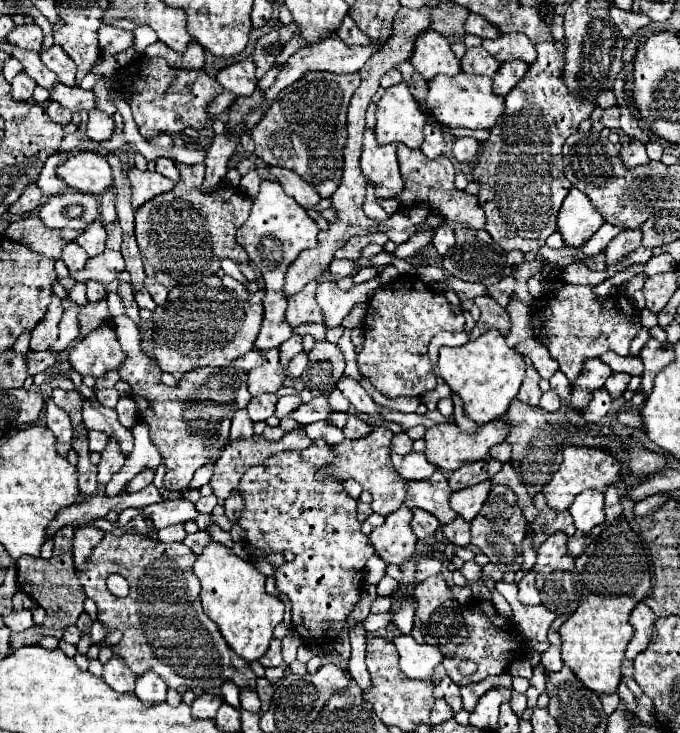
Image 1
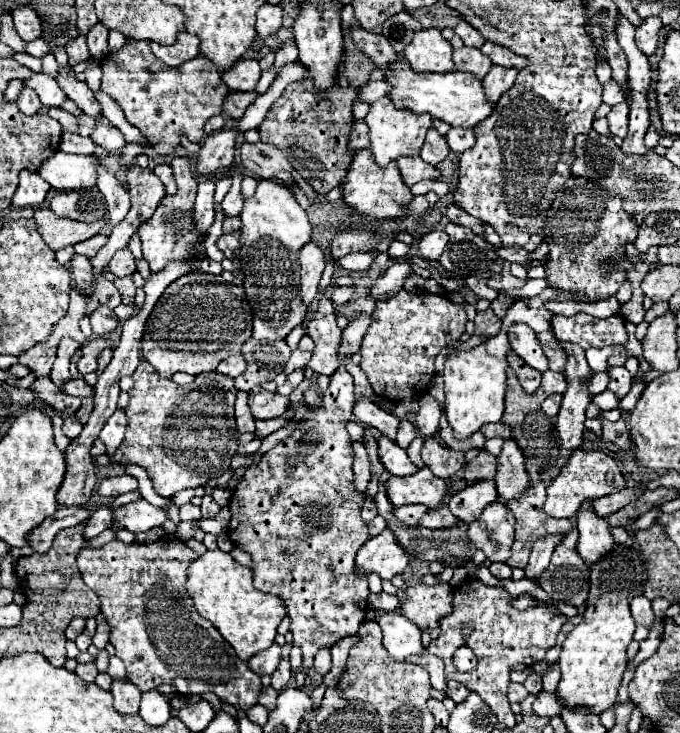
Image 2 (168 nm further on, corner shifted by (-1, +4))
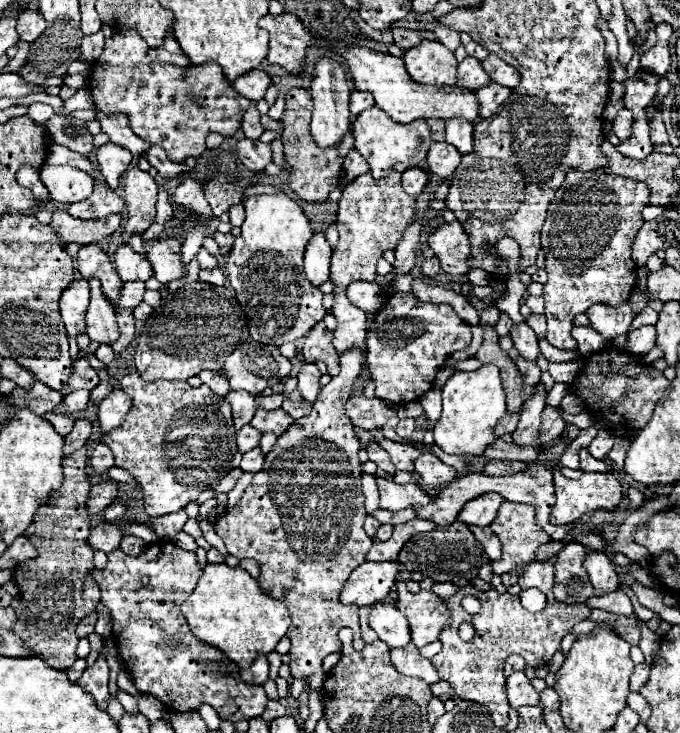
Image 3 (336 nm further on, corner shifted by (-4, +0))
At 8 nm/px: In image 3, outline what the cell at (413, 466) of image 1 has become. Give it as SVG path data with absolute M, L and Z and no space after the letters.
M372 441L372 443L366 447L366 451L368 451L368 459L374 461L374 463L378 465L378 469L382 469L382 471L386 471L386 473L390 473L390 475L396 473L394 463L390 461L390 455L388 455L376 441Z

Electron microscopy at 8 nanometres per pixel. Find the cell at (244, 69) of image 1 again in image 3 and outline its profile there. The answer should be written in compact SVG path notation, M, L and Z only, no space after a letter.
M252 69L252 71L244 73L244 75L240 75L240 77L232 83L232 87L234 87L242 97L246 97L246 99L250 99L250 101L260 101L260 99L264 97L268 85L270 85L270 77L268 77L268 73L262 71L262 69Z

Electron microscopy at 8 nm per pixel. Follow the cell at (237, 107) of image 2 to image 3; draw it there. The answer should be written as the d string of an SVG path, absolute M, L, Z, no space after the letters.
M250 103L250 107L244 113L242 119L242 131L248 139L258 139L262 135L262 125L260 125L260 111L256 109L256 103Z

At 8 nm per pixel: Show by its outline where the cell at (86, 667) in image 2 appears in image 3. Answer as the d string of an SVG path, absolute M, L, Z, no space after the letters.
M103 643L100 655L96 659L96 663L92 667L86 667L82 677L78 679L78 685L84 687L88 693L94 695L94 699L98 701L98 707L106 709L108 707L108 663L106 663L106 655L104 650L109 646Z

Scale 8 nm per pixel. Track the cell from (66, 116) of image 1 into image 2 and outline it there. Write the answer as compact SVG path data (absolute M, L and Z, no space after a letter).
M51 107L49 109L49 117L57 119L61 123L63 131L67 131L67 133L77 133L77 129L79 129L77 117L71 115L71 113L67 113L67 111L63 111L63 109L59 109L59 107Z

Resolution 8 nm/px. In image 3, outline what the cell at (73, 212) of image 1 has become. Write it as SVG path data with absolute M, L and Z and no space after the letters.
M102 177L100 183L94 185L94 193L90 195L90 199L68 205L68 213L78 219L104 219L108 215L122 213L122 209L124 199L116 191L112 191Z

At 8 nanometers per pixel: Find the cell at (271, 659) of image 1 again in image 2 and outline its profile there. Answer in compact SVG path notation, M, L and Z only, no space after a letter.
M273 643L269 647L269 651L259 651L257 655L253 655L253 659L249 659L247 665L253 673L257 673L261 677L261 675L271 675L277 669L279 661L281 661L281 647L277 643Z

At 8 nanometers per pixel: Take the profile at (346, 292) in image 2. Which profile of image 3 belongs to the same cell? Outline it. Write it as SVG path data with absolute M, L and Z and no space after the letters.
M368 281L352 283L352 287L348 287L346 295L356 307L364 309L366 313L380 309L384 305L384 299L386 299L384 289L378 283L368 283Z

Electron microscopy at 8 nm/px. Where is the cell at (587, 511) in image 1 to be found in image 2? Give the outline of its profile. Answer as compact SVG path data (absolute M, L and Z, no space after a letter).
M585 501L577 513L577 529L579 529L579 541L577 541L577 553L581 559L591 567L615 549L615 541L611 537L609 525L599 519L593 513L591 501Z

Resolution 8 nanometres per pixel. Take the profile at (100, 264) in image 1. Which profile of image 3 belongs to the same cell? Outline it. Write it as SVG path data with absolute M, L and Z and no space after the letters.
M122 245L114 253L114 265L122 281L146 281L152 277L152 267L146 255L136 253L130 245Z

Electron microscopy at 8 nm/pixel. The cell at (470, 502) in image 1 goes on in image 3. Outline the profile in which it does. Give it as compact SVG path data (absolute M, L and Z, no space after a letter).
M486 493L486 495L480 495L472 501L468 501L464 505L464 509L460 511L458 515L458 521L466 523L466 525L480 525L480 527L486 527L494 521L496 517L496 511L500 507L504 499L500 499L500 495L496 493Z

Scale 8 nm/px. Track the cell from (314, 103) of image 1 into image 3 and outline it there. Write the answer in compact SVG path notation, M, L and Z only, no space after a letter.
M294 87L286 93L286 109L282 115L284 131L282 131L282 143L284 143L284 159L292 167L290 173L290 187L298 193L304 201L326 201L328 193L342 183L342 163L344 159L338 153L338 147L318 147L310 133L310 115L312 115L312 97L308 89Z

